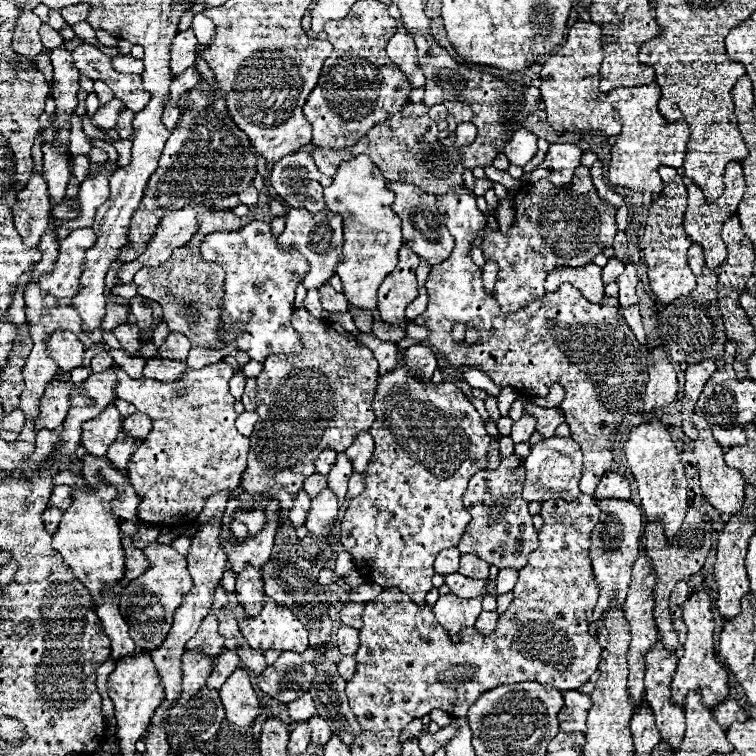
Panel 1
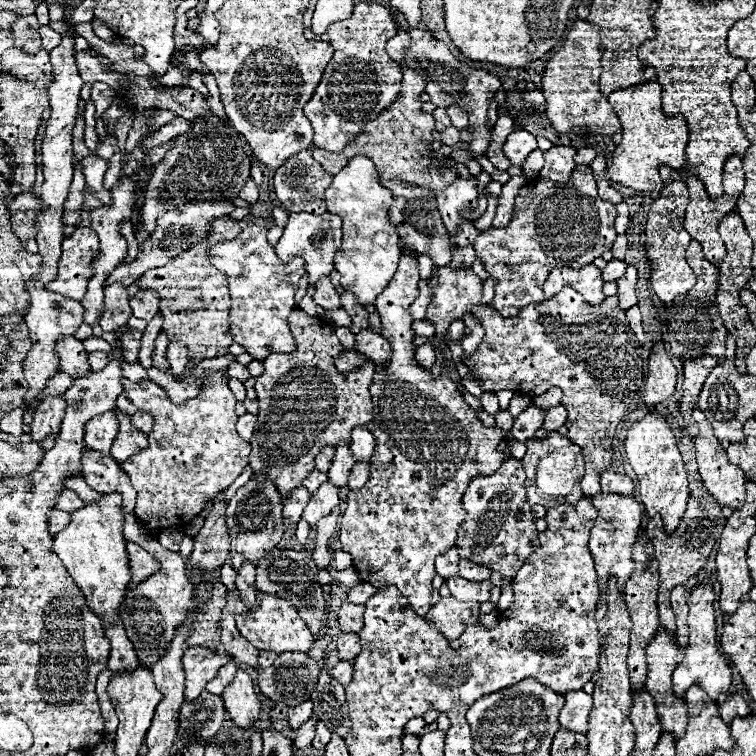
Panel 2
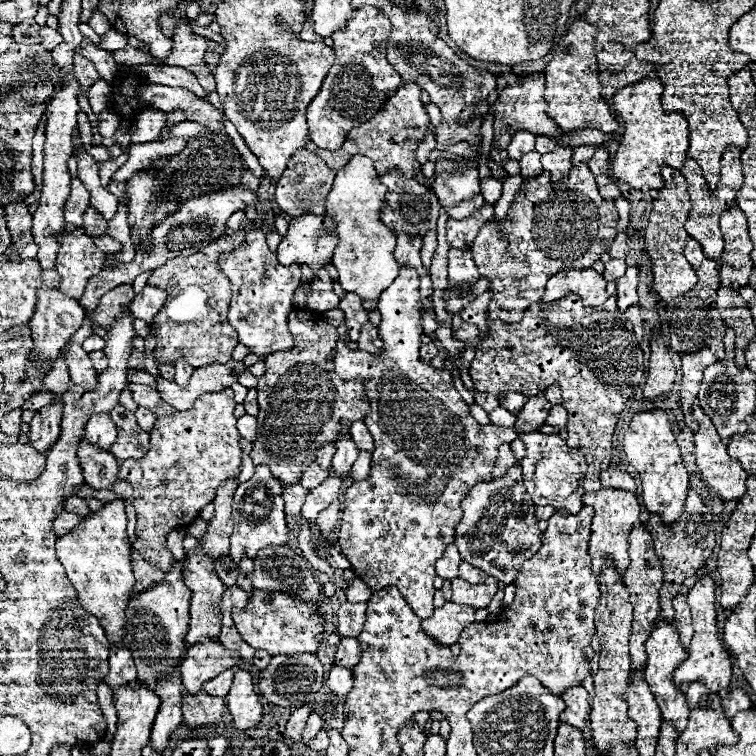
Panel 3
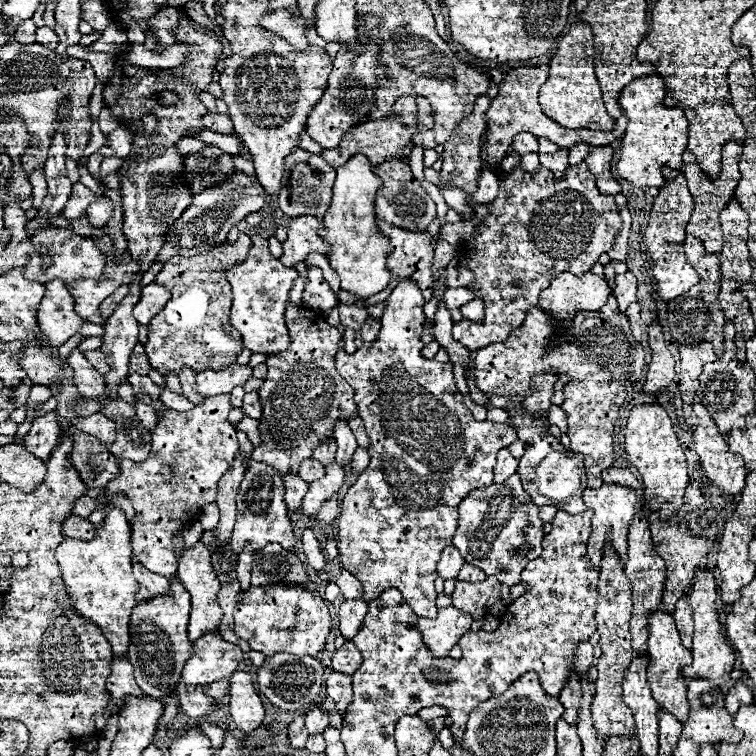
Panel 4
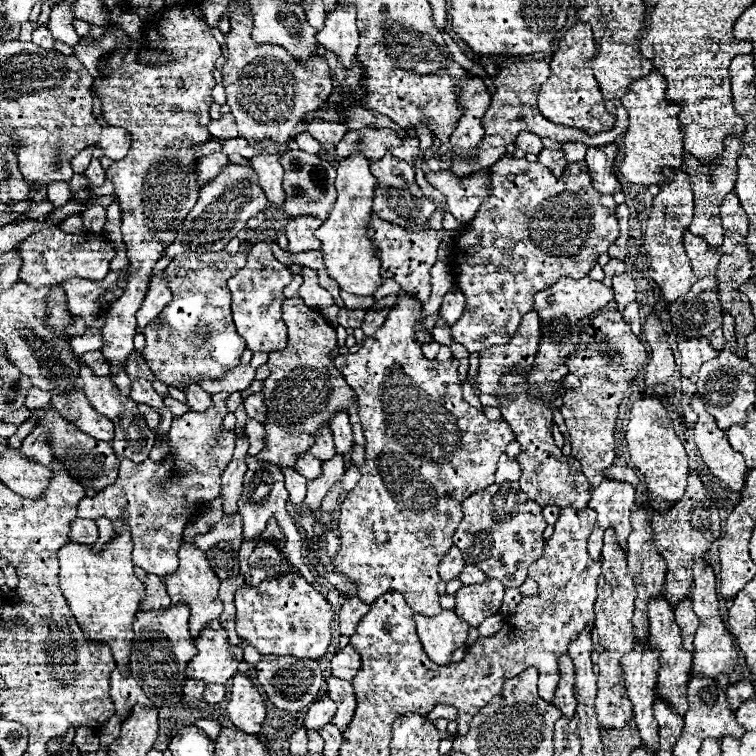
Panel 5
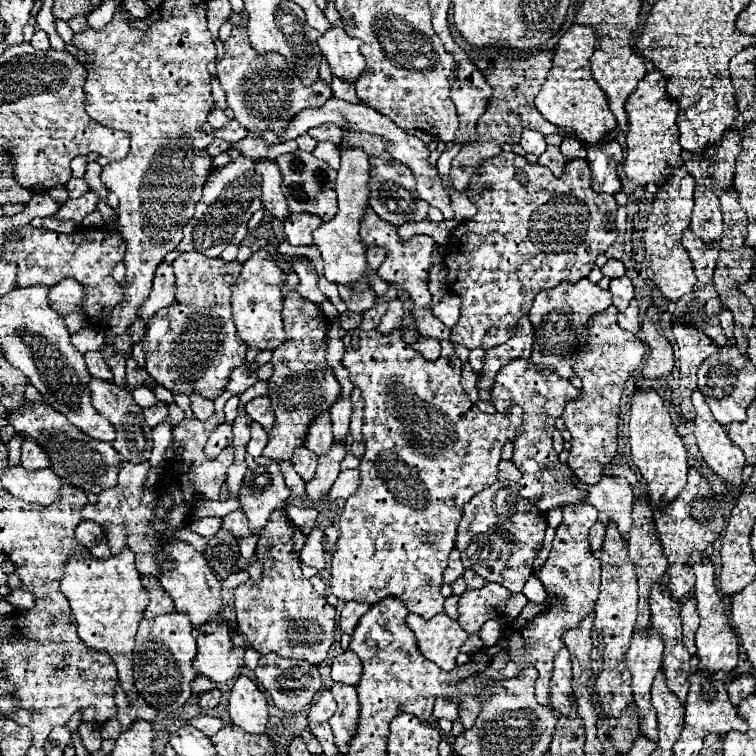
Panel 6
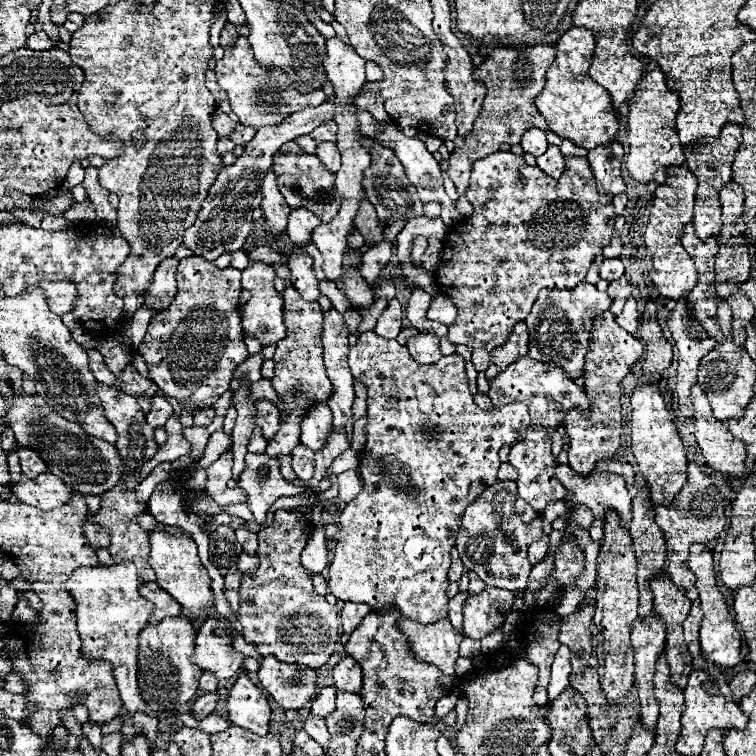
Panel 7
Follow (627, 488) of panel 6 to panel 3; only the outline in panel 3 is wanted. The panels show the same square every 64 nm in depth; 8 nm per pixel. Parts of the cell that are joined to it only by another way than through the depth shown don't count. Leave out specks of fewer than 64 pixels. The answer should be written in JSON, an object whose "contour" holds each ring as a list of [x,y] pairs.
{"contour":[[[600,488],[598,492],[592,494],[584,494],[582,498],[584,504],[592,506],[594,512],[594,520],[592,520],[592,536],[590,536],[590,548],[588,554],[592,556],[592,570],[594,574],[600,576],[602,572],[602,564],[612,562],[614,568],[618,570],[620,576],[626,574],[628,566],[630,566],[630,558],[628,558],[628,534],[630,530],[640,524],[640,504],[638,498],[632,492],[624,492],[624,490],[614,490],[614,488]]]}

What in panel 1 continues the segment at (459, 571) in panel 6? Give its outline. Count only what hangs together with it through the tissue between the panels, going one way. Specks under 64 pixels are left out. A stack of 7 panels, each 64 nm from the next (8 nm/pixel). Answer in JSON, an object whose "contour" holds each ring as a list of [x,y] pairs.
{"contour":[[[446,548],[442,550],[438,556],[436,556],[436,562],[434,562],[434,570],[438,574],[454,574],[458,572],[458,558],[460,558],[460,552],[456,548]]]}

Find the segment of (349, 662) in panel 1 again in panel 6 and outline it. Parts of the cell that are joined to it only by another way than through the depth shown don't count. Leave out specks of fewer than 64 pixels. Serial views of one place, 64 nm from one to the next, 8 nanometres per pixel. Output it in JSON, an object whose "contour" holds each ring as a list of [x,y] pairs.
{"contour":[[[334,682],[330,690],[334,694],[334,700],[338,702],[338,710],[328,722],[334,728],[334,740],[336,740],[338,752],[346,754],[346,748],[348,748],[346,742],[350,742],[358,724],[358,710],[360,710],[358,696],[354,686],[340,684],[340,682]]]}

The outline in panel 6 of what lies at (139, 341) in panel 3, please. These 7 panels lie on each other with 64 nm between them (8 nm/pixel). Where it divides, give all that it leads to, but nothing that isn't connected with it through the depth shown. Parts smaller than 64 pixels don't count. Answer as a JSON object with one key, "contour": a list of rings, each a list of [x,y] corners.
{"contour":[[[128,358],[128,362],[126,362],[126,382],[128,382],[128,390],[142,386],[142,384],[146,384],[150,388],[156,386],[154,378],[146,372],[146,368],[140,368],[134,358]]]}

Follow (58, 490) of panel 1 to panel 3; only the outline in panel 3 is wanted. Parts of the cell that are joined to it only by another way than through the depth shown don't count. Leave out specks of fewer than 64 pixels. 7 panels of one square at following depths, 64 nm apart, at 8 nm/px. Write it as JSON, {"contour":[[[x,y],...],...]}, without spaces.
{"contour":[[[70,496],[70,498],[64,500],[64,510],[70,510],[72,514],[86,514],[88,512],[88,504],[78,496]]]}

